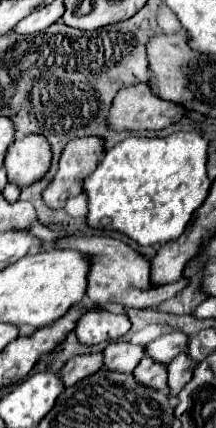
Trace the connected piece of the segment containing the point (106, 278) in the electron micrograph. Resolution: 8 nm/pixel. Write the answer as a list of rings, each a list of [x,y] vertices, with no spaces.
[[[70,235],[56,243],[60,249],[78,249],[82,253],[92,253],[92,267],[88,273],[86,295],[96,307],[122,305],[122,307],[158,307],[160,303],[176,297],[190,281],[182,277],[170,285],[154,285],[150,279],[150,259],[134,251],[128,243],[106,237],[106,235]]]

